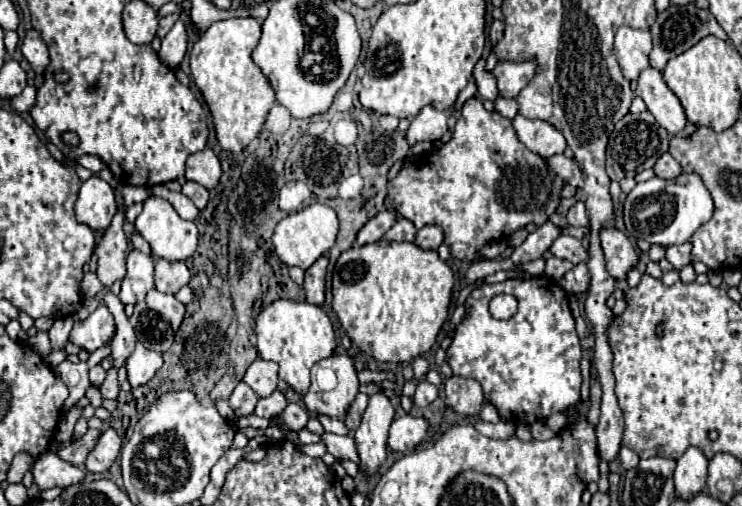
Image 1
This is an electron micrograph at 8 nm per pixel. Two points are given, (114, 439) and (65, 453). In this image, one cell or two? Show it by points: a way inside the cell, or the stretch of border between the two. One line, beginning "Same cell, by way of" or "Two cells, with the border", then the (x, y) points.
Two cells, with the border (84, 467), (88, 454), (96, 447), (100, 436), (104, 433), (104, 429)

